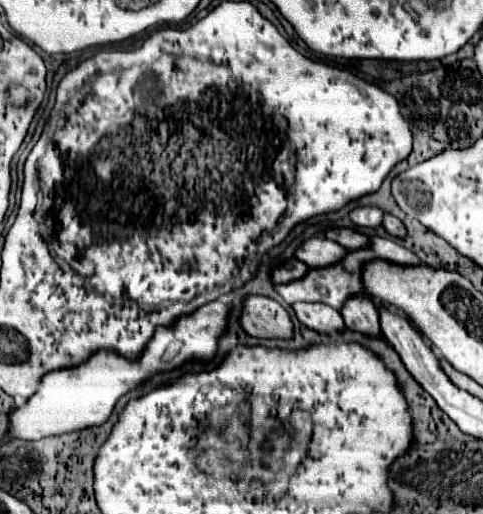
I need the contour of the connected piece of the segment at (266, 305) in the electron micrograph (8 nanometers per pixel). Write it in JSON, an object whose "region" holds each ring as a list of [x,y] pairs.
{"region":[[[264,296],[246,298],[242,328],[254,338],[266,338],[266,340],[294,338],[294,324],[288,312],[278,302]]]}

